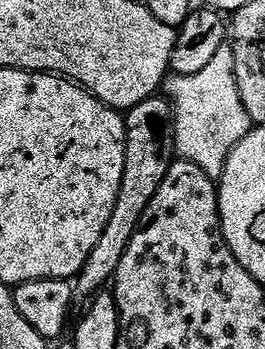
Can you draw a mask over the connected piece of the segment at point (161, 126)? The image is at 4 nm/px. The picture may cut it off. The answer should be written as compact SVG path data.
M156 95L137 103L137 107L126 110L125 120L125 171L121 175L117 203L113 207L113 215L109 215L109 223L105 223L105 231L101 231L101 239L97 239L97 247L89 251L89 259L74 282L75 295L79 299L94 297L106 286L103 285L106 281L108 284L114 278L115 269L121 267L121 259L125 259L125 251L129 251L129 243L139 229L145 207L153 203L153 195L157 195L157 187L161 187L161 179L165 179L176 156L175 106L166 96Z

